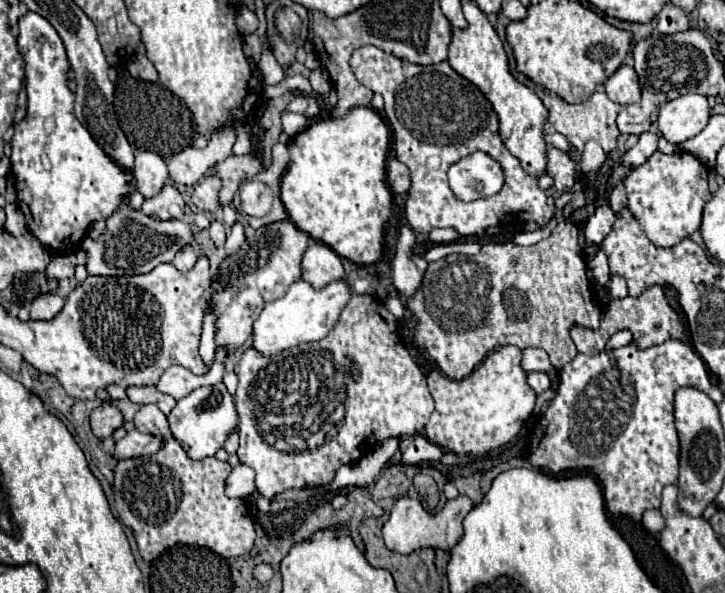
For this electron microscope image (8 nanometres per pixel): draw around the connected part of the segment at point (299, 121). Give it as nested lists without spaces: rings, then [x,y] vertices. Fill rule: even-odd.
[[[282,111],[282,119],[284,119],[284,131],[294,137],[298,135],[298,131],[304,131],[306,125],[308,125],[308,119],[304,115],[298,115],[298,113],[290,113],[290,111]]]

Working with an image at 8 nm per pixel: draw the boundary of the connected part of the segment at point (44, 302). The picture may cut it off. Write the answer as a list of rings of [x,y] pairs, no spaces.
[[[46,293],[46,295],[38,295],[36,299],[32,299],[30,303],[30,317],[32,319],[42,319],[48,321],[52,319],[64,305],[64,299],[58,297],[56,293]]]

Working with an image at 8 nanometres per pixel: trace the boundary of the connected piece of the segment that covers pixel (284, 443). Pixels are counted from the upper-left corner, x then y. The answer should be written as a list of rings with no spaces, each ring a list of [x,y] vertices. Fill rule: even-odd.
[[[364,293],[364,295],[352,295],[348,307],[342,311],[340,321],[336,323],[336,327],[320,341],[316,343],[300,343],[298,347],[290,347],[286,351],[280,351],[278,355],[258,355],[258,351],[254,351],[254,347],[248,347],[238,363],[238,391],[236,391],[236,411],[238,411],[238,431],[240,431],[240,447],[236,451],[240,463],[248,465],[254,469],[256,473],[256,489],[266,497],[272,499],[274,495],[292,489],[292,487],[304,487],[304,485],[326,485],[332,481],[332,477],[336,475],[336,471],[342,465],[348,465],[352,461],[358,461],[360,457],[364,457],[366,453],[374,451],[380,441],[384,441],[386,437],[400,437],[400,435],[416,435],[424,429],[426,421],[430,419],[432,411],[434,411],[434,401],[428,393],[428,385],[426,385],[426,377],[420,371],[420,367],[416,365],[416,361],[412,359],[412,355],[408,353],[408,349],[400,343],[398,333],[396,333],[396,319],[394,315],[380,303],[376,301],[372,295]]]

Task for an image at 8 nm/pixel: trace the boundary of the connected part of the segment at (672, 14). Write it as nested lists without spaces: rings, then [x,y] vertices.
[[[666,5],[660,15],[658,15],[658,31],[664,33],[664,35],[670,35],[670,33],[680,33],[680,31],[686,31],[690,25],[688,25],[688,17],[686,13],[680,9],[680,7],[674,7],[674,5]]]

